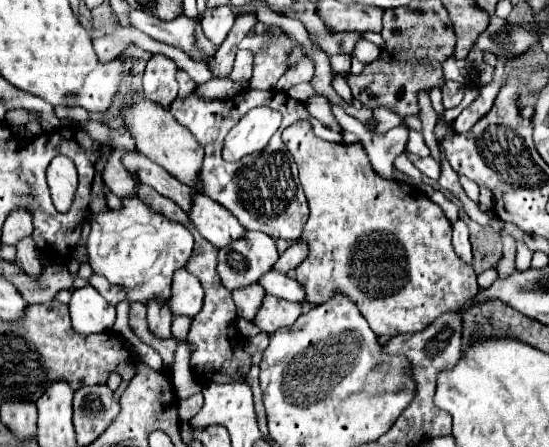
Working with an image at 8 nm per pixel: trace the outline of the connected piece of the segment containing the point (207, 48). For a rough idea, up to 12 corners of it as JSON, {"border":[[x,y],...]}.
{"border":[[199,25],[195,29],[197,51],[201,59],[213,57],[219,45],[203,35]]}

